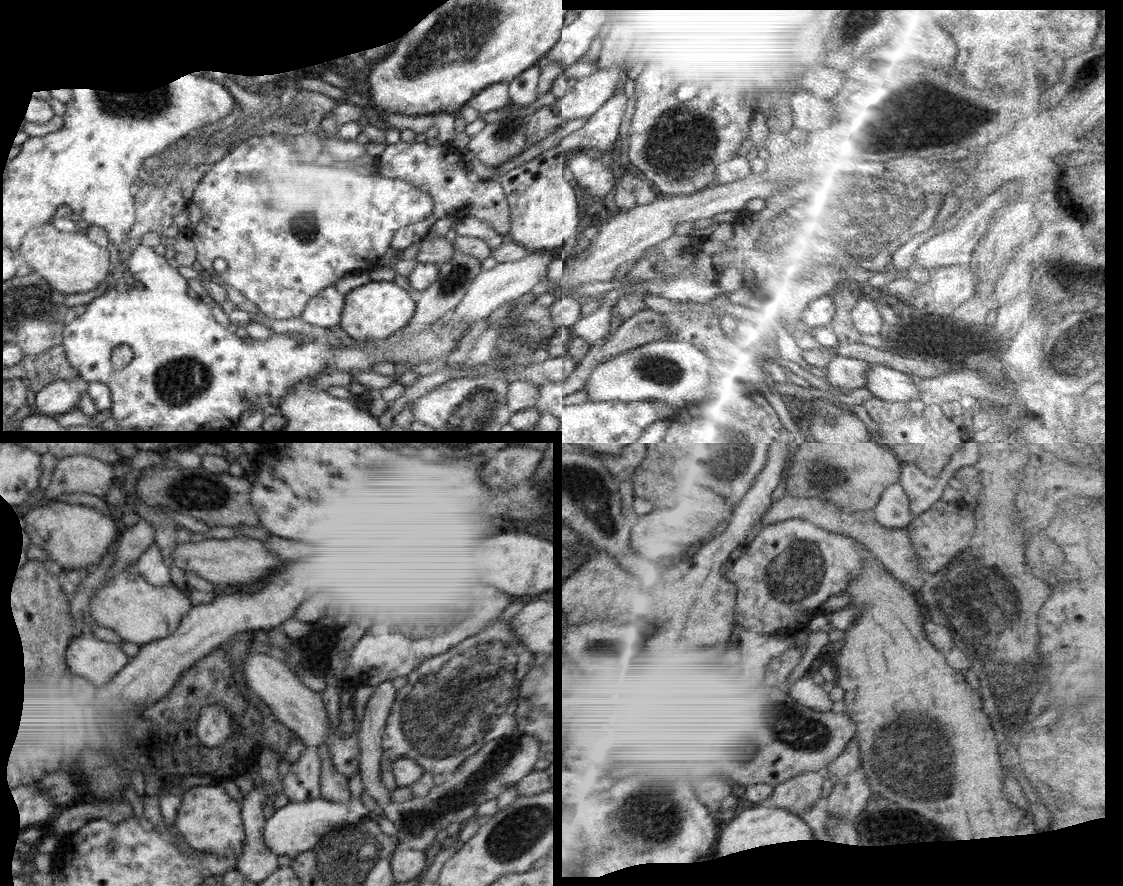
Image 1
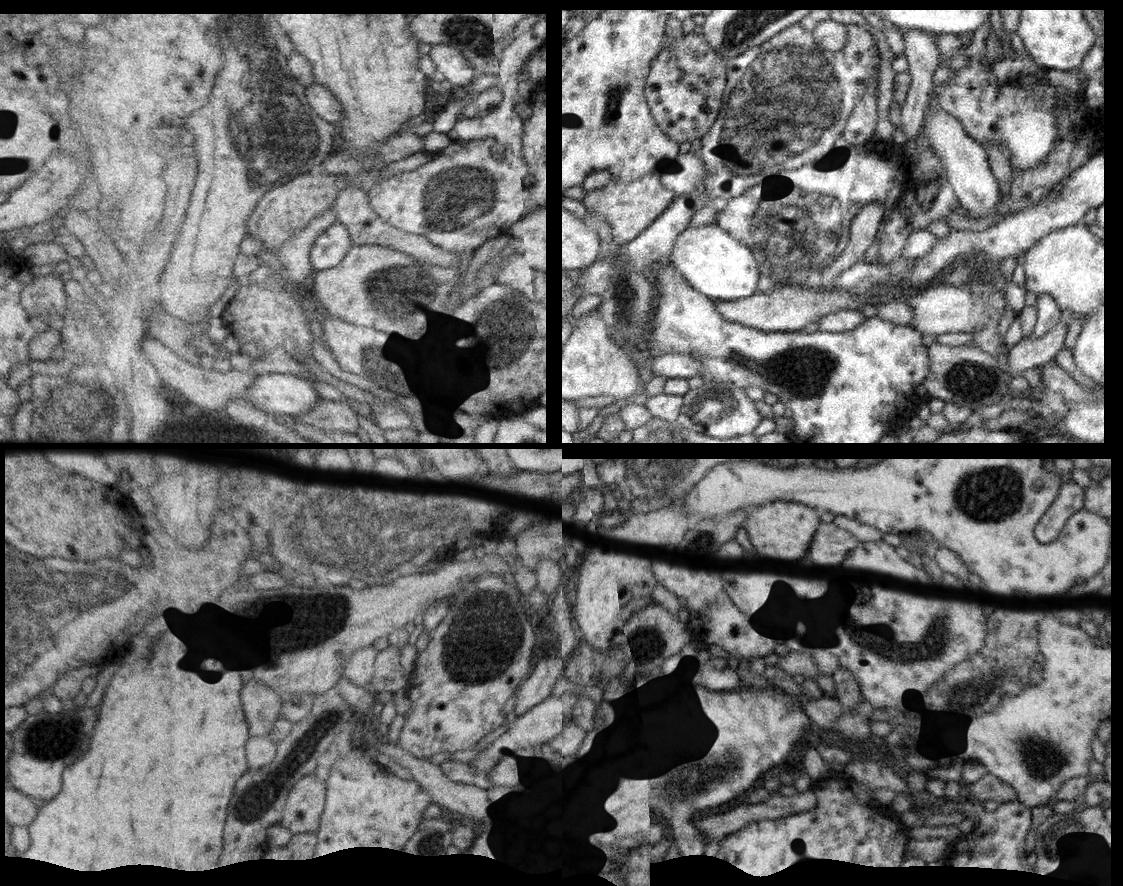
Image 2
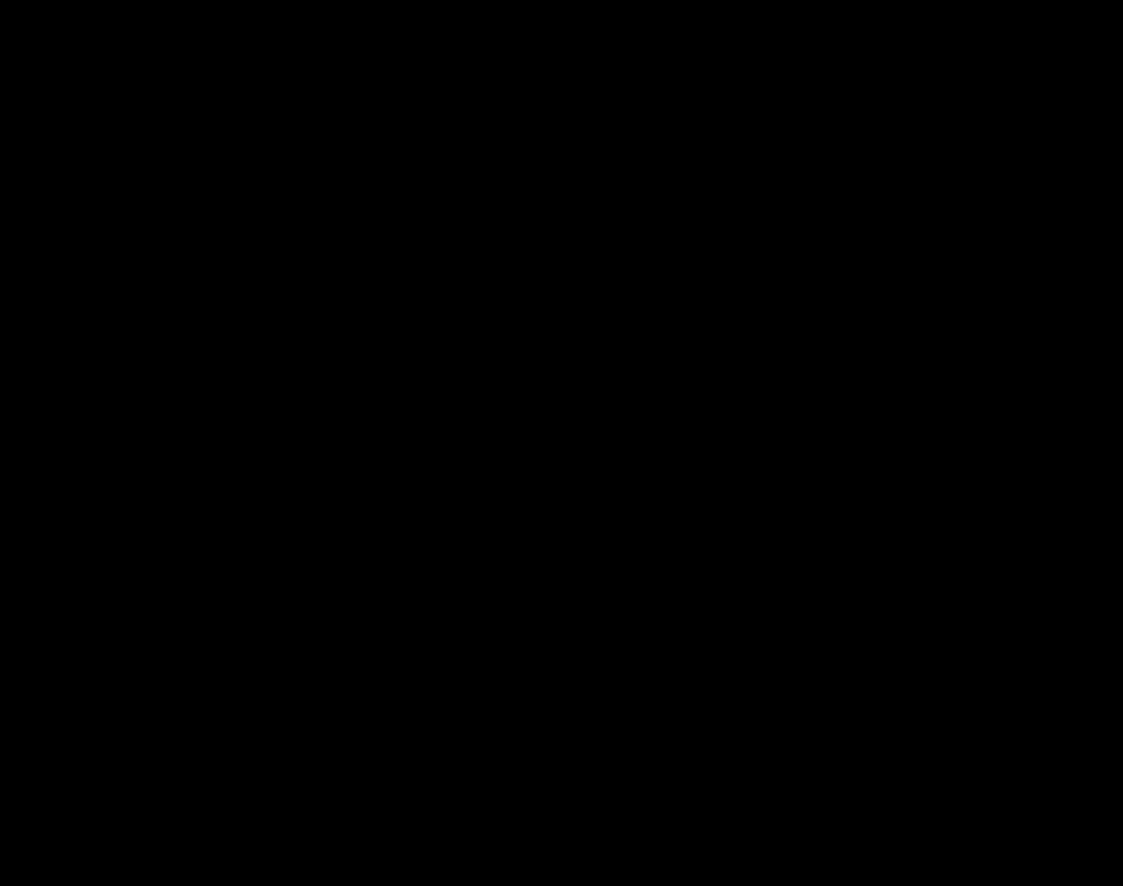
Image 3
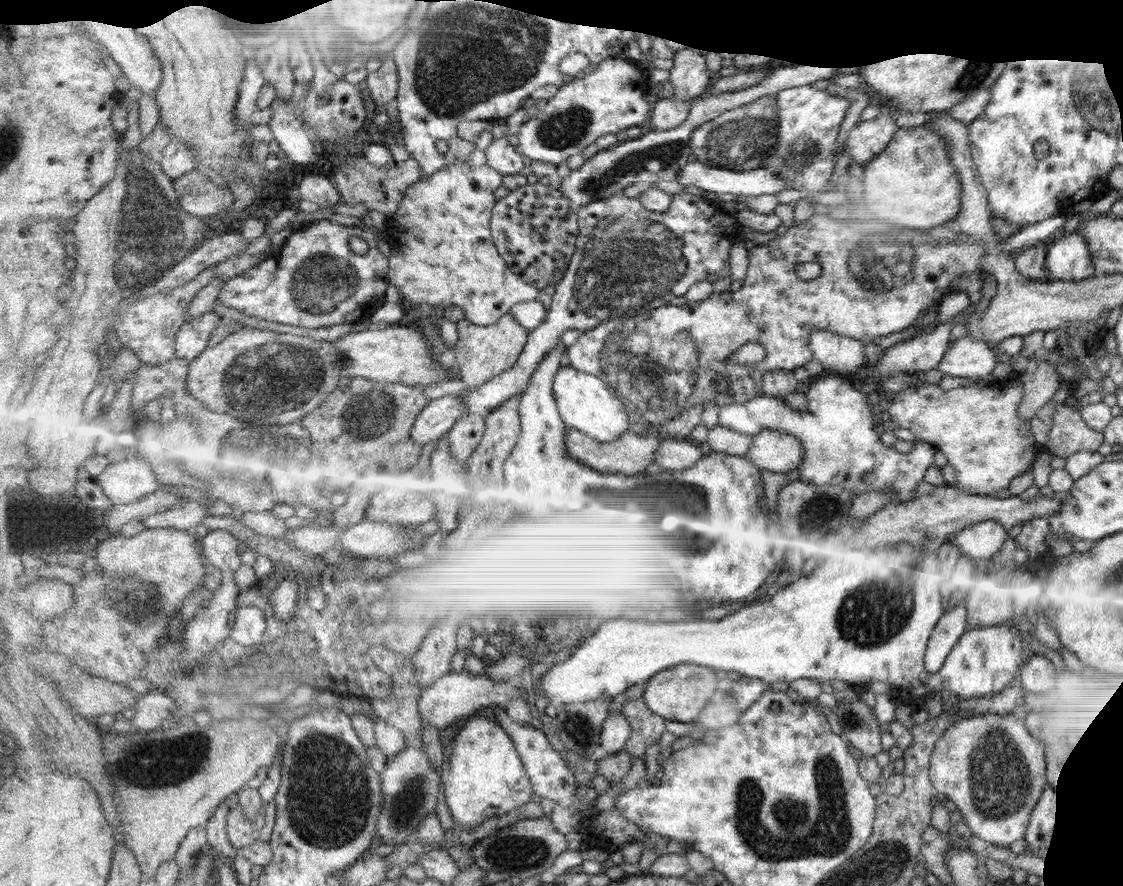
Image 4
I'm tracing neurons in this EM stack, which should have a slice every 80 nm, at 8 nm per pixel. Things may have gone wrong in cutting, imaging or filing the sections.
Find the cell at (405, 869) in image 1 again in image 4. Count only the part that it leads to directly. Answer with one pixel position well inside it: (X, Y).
(670, 112)

